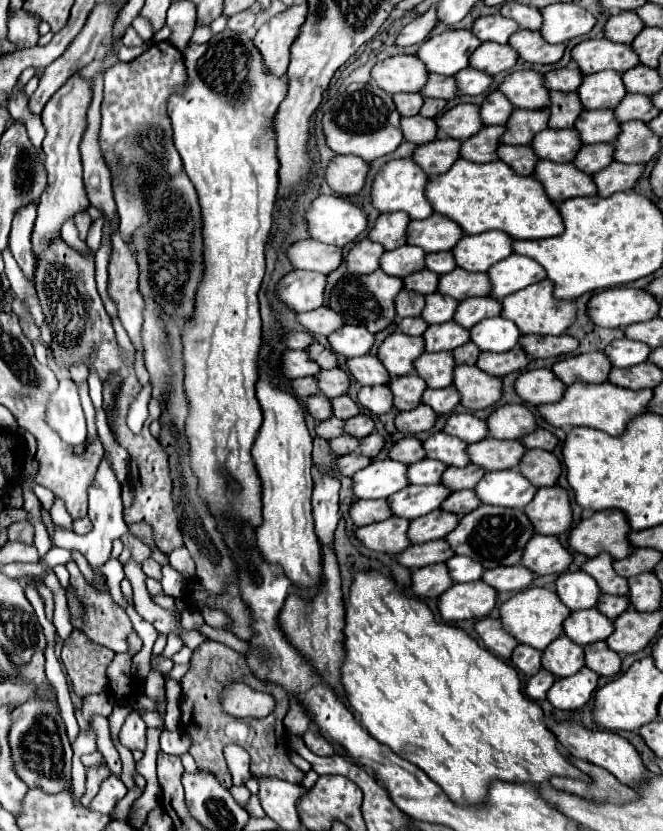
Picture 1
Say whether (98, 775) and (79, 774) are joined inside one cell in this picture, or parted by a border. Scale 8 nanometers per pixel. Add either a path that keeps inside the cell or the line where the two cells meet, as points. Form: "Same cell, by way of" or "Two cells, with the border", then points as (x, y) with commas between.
Two cells, with the border (81, 806), (82, 804), (80, 800), (86, 791), (87, 769)

